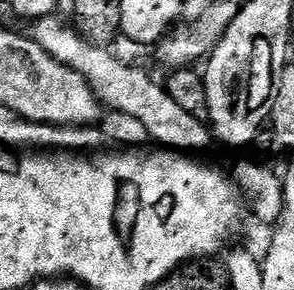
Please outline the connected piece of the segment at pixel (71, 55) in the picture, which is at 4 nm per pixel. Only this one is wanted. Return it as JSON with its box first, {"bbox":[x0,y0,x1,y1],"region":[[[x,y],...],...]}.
{"bbox":[31,17,211,153],"region":[[[57,17],[38,19],[32,24],[31,37],[51,57],[63,65],[83,73],[83,77],[93,84],[102,104],[110,111],[122,111],[137,118],[145,126],[150,140],[165,149],[178,153],[197,153],[211,143],[211,131],[202,120],[196,119],[187,109],[179,106],[164,86],[161,87],[145,71],[128,67],[121,59],[116,59],[104,46],[91,43],[80,31],[72,26],[64,27]]]}

